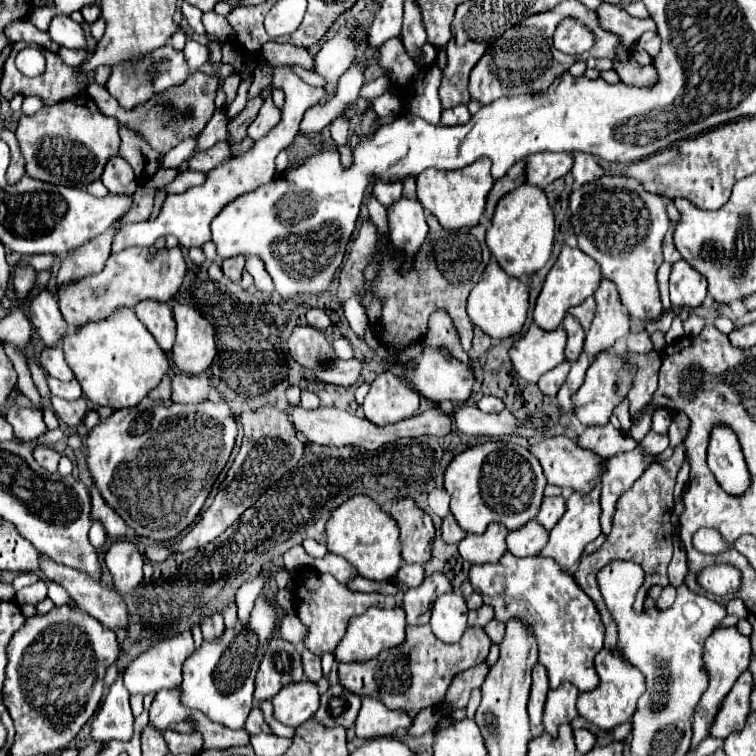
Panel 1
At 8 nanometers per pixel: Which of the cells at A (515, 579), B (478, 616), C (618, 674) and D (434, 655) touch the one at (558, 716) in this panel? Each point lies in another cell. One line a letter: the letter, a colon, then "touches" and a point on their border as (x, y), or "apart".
A: touches (563, 682)
B: apart
C: touches (575, 703)
D: apart

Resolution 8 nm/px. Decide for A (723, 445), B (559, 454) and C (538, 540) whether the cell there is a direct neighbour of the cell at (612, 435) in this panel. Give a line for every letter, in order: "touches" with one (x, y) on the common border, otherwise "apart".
A: apart
B: touches (588, 449)
C: apart

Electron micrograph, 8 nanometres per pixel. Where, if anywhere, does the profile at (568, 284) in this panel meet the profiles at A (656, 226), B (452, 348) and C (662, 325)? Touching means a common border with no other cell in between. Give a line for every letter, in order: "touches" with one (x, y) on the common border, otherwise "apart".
A: touches (591, 257)
B: apart
C: apart

